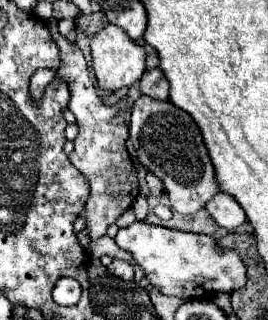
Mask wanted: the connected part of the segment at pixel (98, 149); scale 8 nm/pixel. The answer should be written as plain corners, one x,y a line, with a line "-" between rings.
47,21
51,35
61,51
61,67
59,77
69,83
71,99
69,99
69,111
77,117
79,135
73,141
75,149
69,155
71,163
87,177
89,181
89,199
81,215
87,219
87,231
91,239
103,237
107,233
107,227
113,219
117,219
125,209
131,207
131,203
137,199
139,185
137,185
137,171
131,163
131,157
127,153
125,141
129,139
129,127
125,123
125,111
121,103
115,103
111,107
103,105
87,71
85,57
81,49
75,43
69,43
65,37
57,31
57,21

